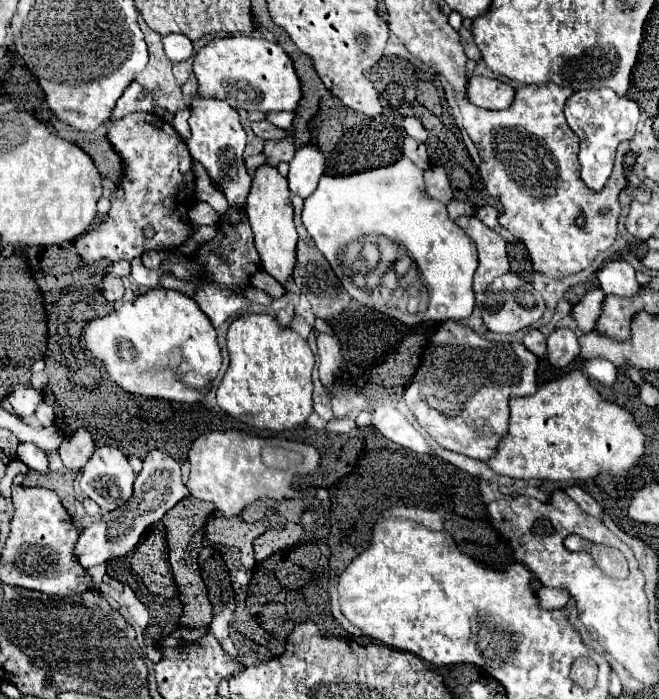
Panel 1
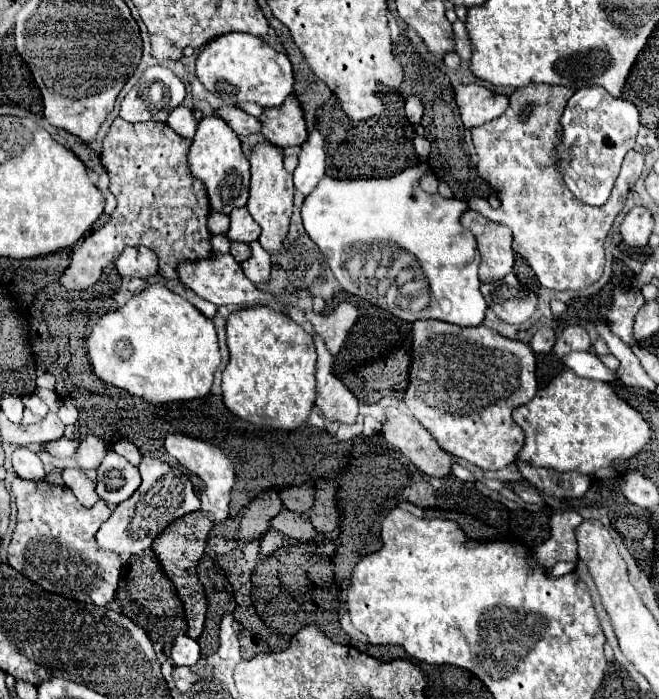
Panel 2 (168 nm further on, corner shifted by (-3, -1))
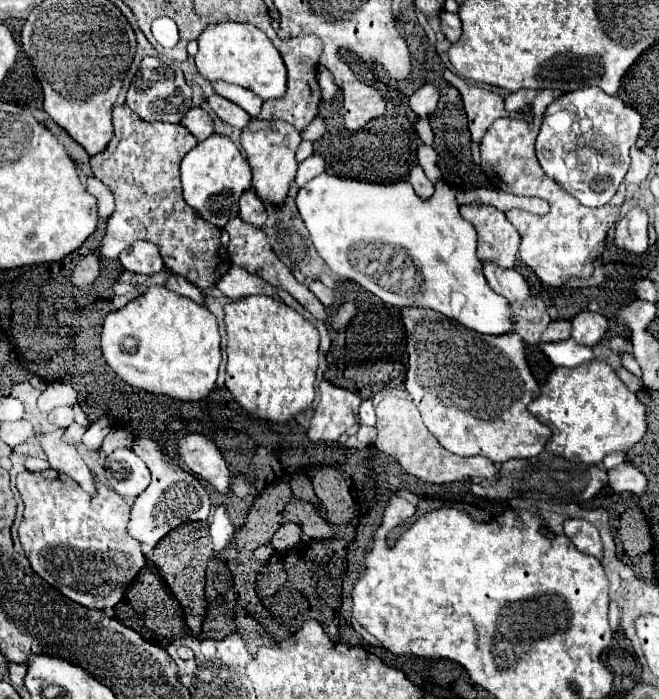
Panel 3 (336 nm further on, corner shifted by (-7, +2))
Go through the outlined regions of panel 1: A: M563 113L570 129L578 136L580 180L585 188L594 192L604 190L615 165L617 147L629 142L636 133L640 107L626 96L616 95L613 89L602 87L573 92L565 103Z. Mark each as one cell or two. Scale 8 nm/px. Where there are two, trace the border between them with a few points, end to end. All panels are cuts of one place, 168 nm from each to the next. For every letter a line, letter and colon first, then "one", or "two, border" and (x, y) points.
A: one

